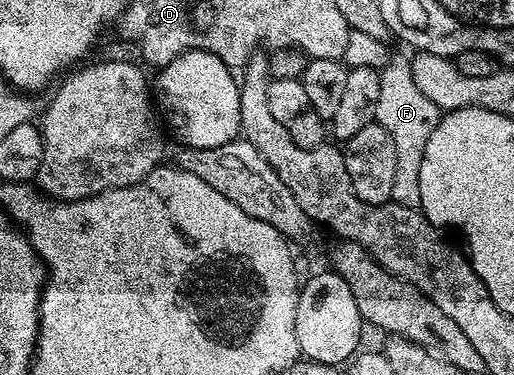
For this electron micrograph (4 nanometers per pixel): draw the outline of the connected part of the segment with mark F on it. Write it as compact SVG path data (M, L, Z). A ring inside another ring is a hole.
M397 57L390 58L387 66L380 71L379 99L374 105L375 121L387 133L391 133L391 141L395 141L395 185L392 202L404 207L420 208L419 197L419 165L423 165L423 153L427 149L427 141L431 141L431 133L435 133L435 125L439 125L443 114L441 108L425 96L419 85L415 85L412 66Z

